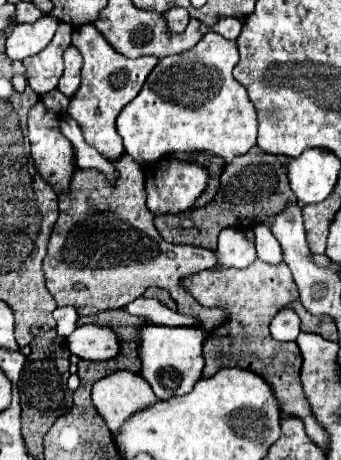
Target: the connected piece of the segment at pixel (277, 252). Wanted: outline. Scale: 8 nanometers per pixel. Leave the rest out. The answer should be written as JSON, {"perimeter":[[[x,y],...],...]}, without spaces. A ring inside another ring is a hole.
{"perimeter":[[[256,226],[254,228],[254,234],[256,234],[256,252],[258,252],[258,258],[266,264],[280,264],[284,262],[284,252],[280,250],[280,244],[278,240],[272,236],[272,232],[266,228],[266,226]]]}

